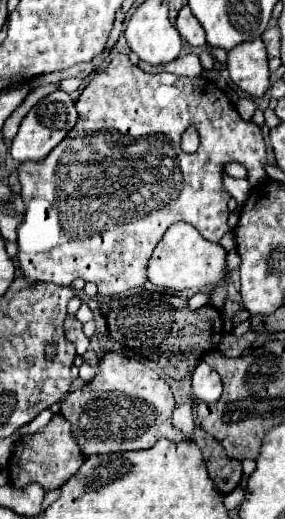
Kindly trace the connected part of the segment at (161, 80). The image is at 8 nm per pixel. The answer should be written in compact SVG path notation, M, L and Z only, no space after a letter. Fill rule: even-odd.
M116 54L114 60L106 66L106 70L102 70L96 76L90 78L88 86L82 90L78 102L76 102L76 110L78 110L76 126L68 132L68 136L46 158L42 158L42 162L32 162L30 160L30 162L22 162L18 166L20 184L22 184L22 198L24 198L24 204L26 204L26 216L24 216L22 224L18 226L18 266L20 266L22 278L30 284L52 282L52 284L58 284L58 286L70 286L74 282L74 278L84 278L86 282L94 282L98 286L98 292L104 294L104 296L120 294L120 292L130 290L130 288L138 288L148 280L146 278L146 266L148 266L150 254L154 252L154 246L162 240L164 230L168 230L170 224L188 222L210 242L218 242L224 234L232 232L232 228L228 226L230 194L222 186L222 172L224 172L226 162L244 164L248 168L248 182L250 184L258 184L260 180L266 178L266 170L264 170L266 146L264 146L262 130L254 122L244 122L240 118L236 106L230 102L230 98L214 82L210 82L202 76L182 78L182 76L168 74L168 72L148 74L148 72L142 72L138 66L134 66L126 54ZM192 124L200 132L200 148L198 148L196 154L186 154L180 148L180 136Z

